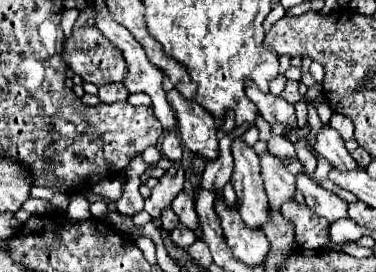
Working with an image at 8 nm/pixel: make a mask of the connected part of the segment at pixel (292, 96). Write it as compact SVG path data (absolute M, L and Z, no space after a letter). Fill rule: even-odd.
M287 81L284 91L281 96L289 103L295 104L298 101L304 100L306 103L308 99L305 95L301 95L298 91L298 83L295 81ZM289 83L289 85L287 85Z

